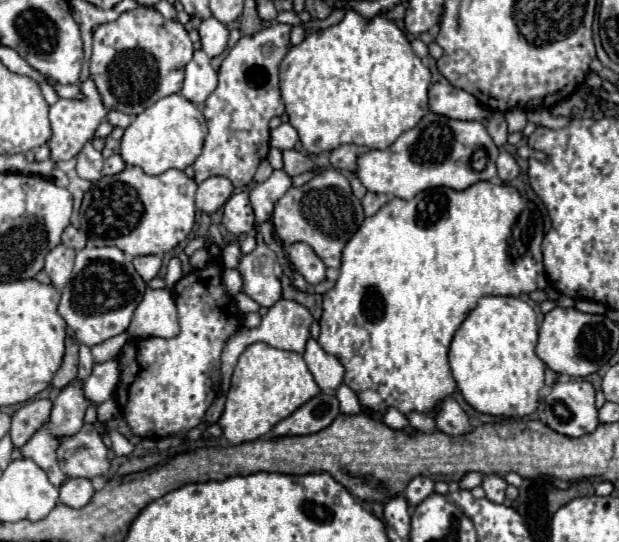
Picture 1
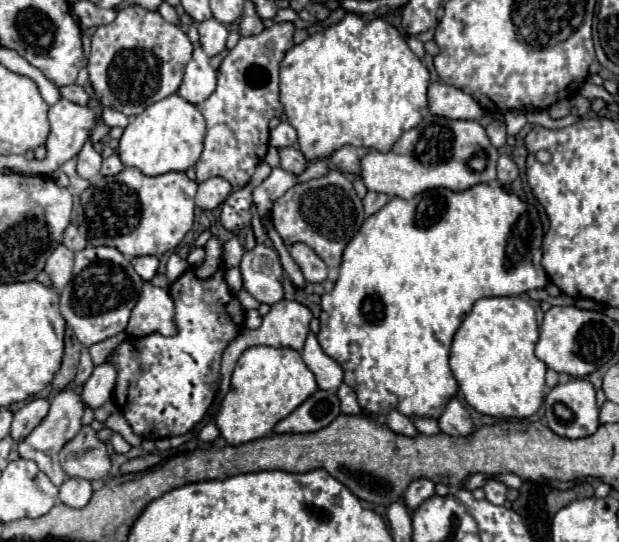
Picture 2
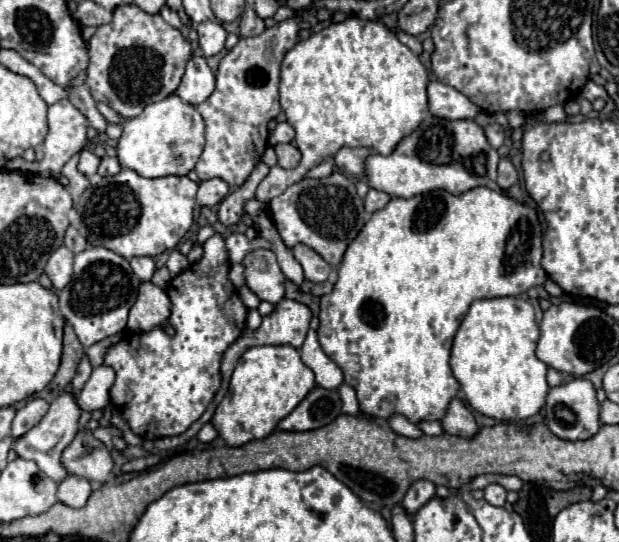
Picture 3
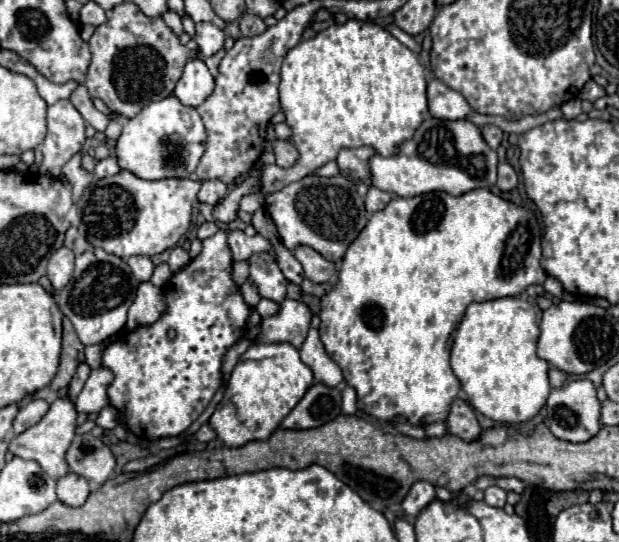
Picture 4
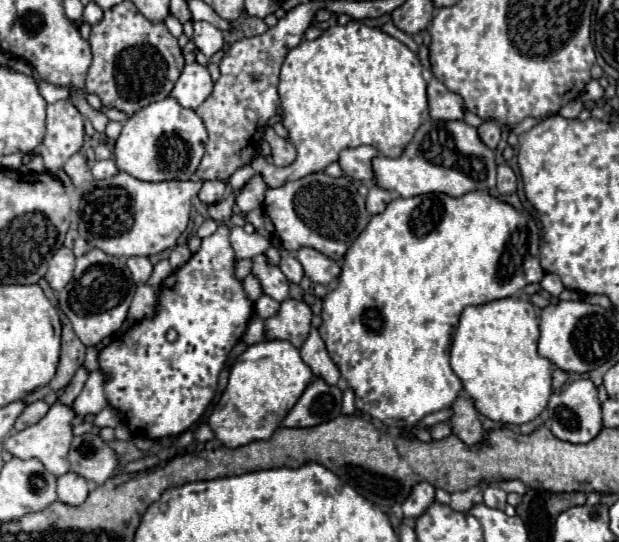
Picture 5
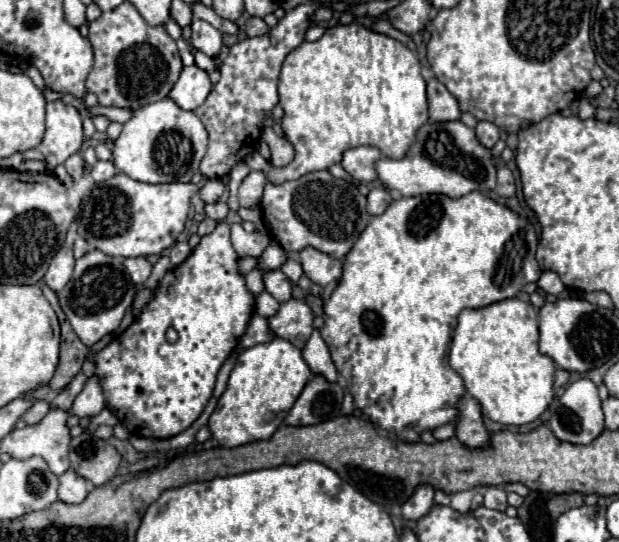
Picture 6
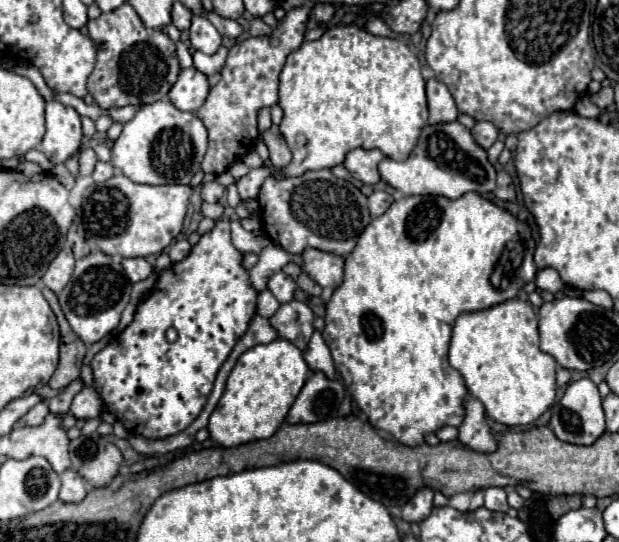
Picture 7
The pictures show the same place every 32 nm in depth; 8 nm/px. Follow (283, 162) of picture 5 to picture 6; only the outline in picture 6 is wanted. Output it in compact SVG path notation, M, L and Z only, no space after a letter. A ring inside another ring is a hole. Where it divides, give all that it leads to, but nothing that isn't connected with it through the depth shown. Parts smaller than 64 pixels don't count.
M264 128L262 140L270 146L270 154L272 154L272 156L270 156L270 162L272 162L272 166L282 168L282 166L288 166L288 164L292 162L292 158L294 158L294 148L288 144L286 138L276 136L276 134L272 132L272 128Z

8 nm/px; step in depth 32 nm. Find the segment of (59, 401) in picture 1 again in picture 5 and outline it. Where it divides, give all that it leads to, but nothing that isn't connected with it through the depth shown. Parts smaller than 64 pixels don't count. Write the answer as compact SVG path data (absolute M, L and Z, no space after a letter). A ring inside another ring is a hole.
M52 404L48 414L34 426L28 426L20 432L12 432L10 436L4 438L2 446L6 452L10 452L14 458L26 460L26 458L40 458L44 462L44 466L48 468L48 472L52 472L54 476L62 476L64 472L70 470L70 462L68 462L68 448L72 442L72 418L74 412L72 408L64 408L64 404Z

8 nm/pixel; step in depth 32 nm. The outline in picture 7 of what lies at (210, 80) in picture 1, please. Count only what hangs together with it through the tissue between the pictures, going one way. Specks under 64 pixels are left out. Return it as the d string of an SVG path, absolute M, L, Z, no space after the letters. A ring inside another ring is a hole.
M186 68L180 72L176 84L170 88L168 98L178 110L196 112L204 104L208 90L210 90L208 78L194 68Z

